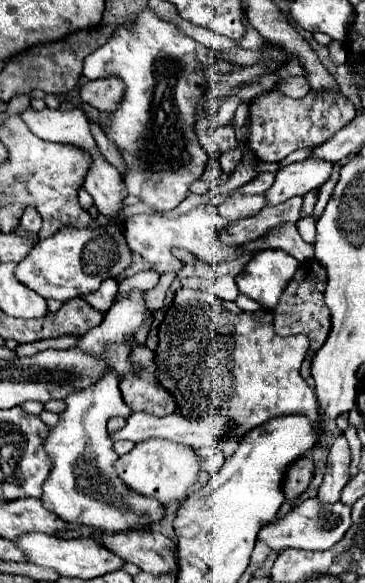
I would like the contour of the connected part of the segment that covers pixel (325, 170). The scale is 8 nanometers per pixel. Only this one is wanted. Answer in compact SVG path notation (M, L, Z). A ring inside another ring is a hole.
M304 160L284 166L276 172L276 182L266 192L268 206L278 206L294 196L304 196L306 192L320 188L332 174L332 164L324 160Z

